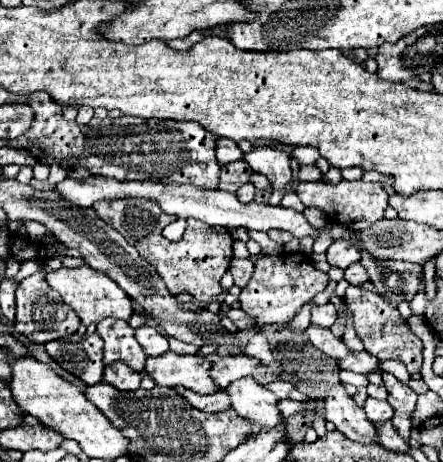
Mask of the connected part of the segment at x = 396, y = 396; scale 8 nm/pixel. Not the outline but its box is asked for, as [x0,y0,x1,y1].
[381,372,417,442]

